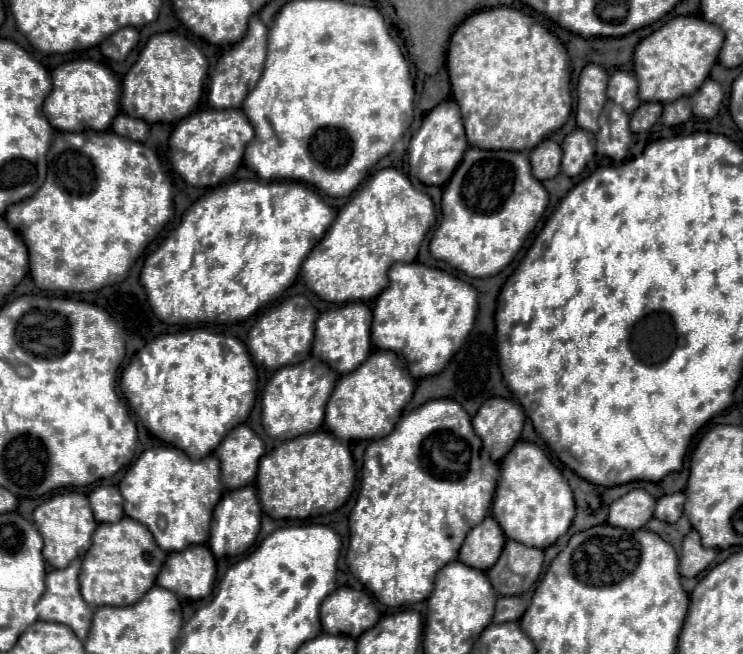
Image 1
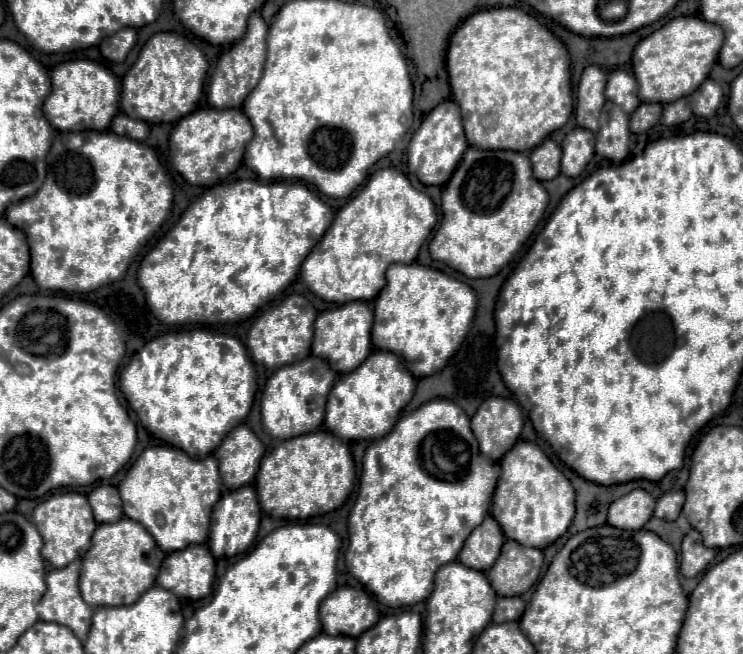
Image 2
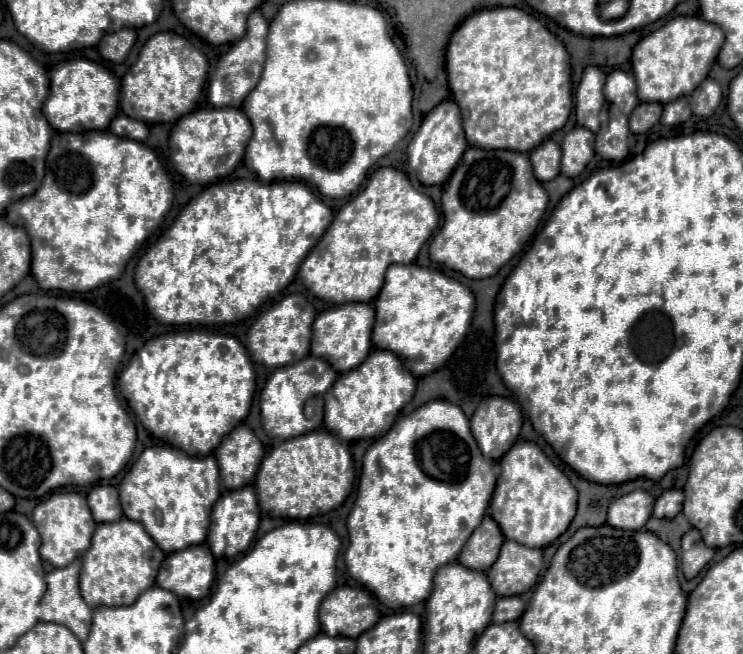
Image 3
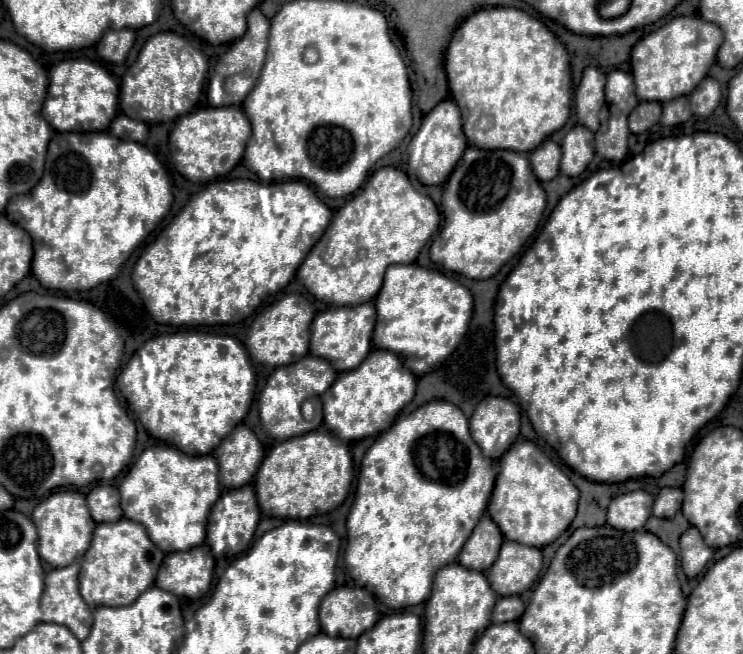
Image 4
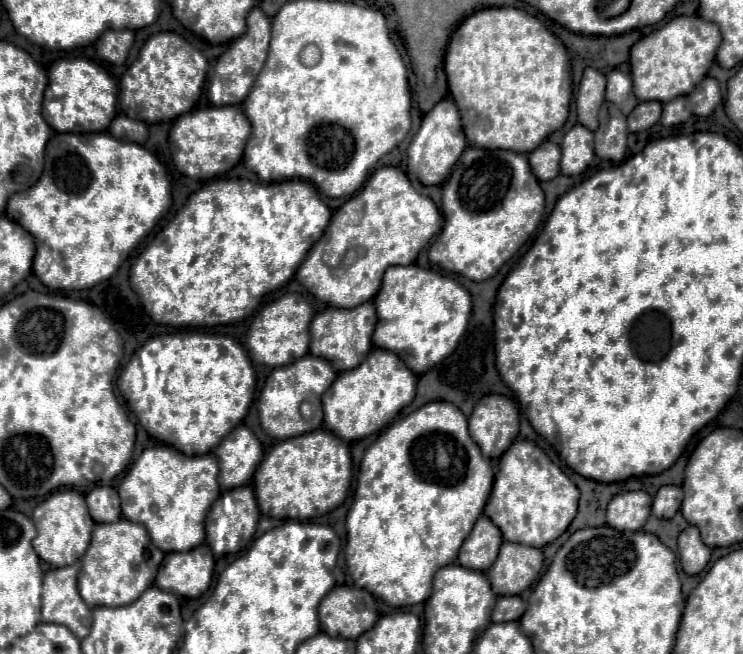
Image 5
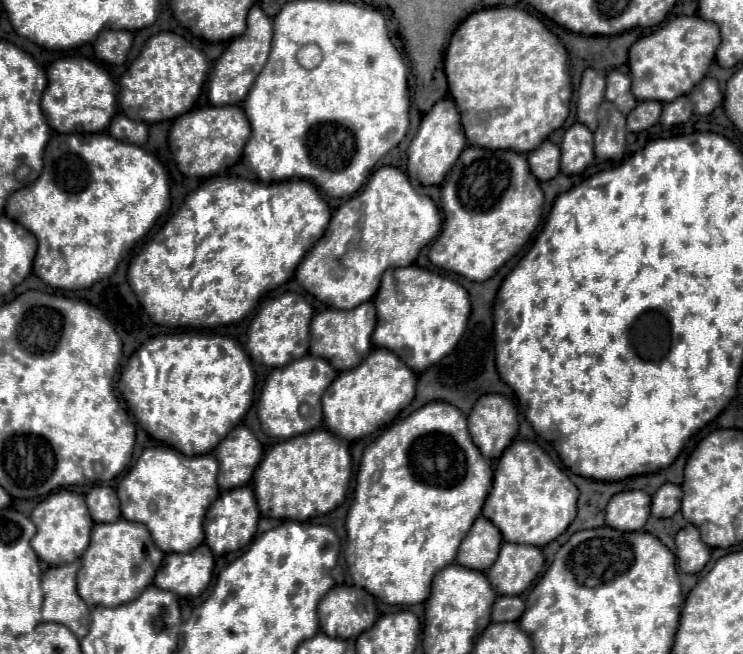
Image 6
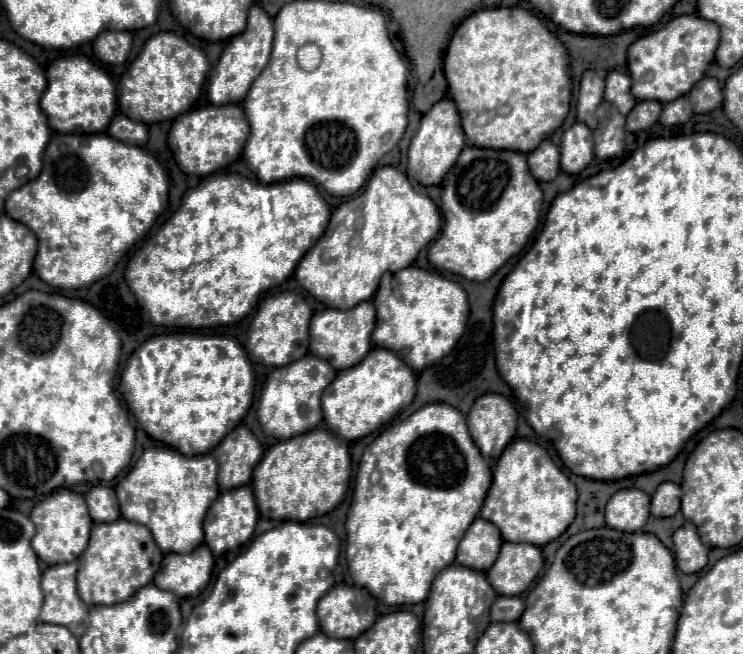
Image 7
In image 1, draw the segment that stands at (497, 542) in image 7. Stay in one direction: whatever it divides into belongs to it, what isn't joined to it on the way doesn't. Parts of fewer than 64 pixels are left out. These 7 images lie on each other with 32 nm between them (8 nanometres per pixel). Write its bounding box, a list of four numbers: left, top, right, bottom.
[458,516,506,570]

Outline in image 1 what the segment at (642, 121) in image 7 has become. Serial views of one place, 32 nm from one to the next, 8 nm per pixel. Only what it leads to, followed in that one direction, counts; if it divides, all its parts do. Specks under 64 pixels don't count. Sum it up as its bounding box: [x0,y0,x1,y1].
[630,102,662,134]

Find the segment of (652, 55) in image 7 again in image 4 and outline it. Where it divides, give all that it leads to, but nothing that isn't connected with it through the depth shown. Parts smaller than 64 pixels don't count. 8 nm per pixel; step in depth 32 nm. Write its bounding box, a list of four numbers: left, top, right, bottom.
[630,16,722,102]

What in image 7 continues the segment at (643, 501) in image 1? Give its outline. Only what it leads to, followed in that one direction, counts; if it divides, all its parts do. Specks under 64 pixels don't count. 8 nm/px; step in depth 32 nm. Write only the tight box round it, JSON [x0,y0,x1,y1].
[606,488,650,532]

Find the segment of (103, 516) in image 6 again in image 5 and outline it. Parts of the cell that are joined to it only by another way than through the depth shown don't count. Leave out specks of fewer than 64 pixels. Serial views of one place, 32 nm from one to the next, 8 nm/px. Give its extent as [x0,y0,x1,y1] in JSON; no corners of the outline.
[86,486,120,522]

